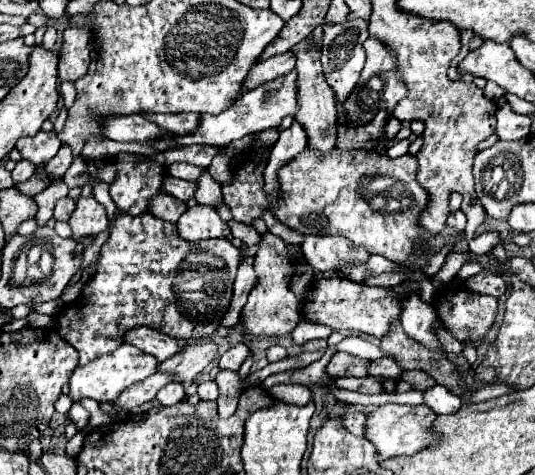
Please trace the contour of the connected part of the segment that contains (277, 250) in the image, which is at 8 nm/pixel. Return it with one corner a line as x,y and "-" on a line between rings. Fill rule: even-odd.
264,232
260,236
258,252
254,256
254,270
258,274
258,284
250,292
250,298
242,310
242,320
250,334
268,334
268,336
286,336
300,322
298,298
290,292
290,260
286,260
286,244
282,238

